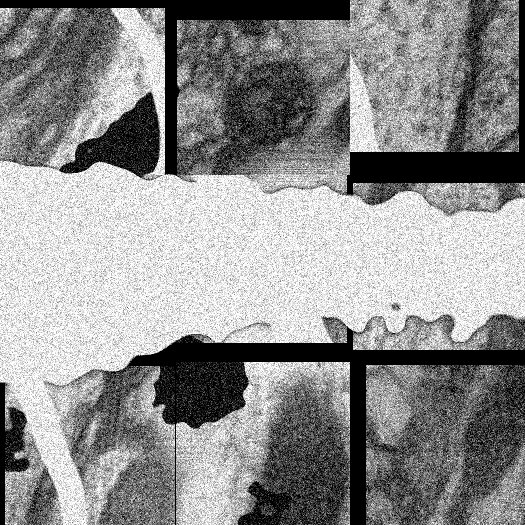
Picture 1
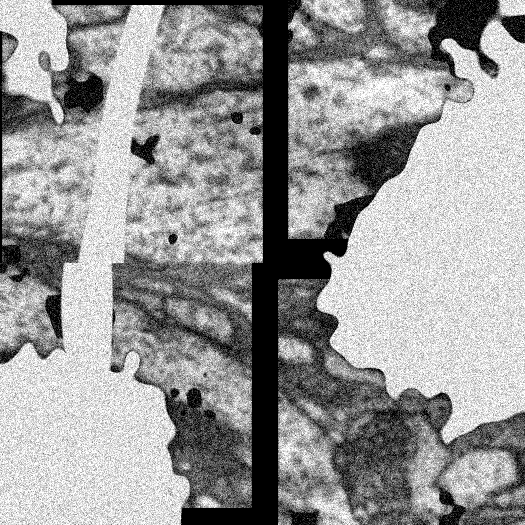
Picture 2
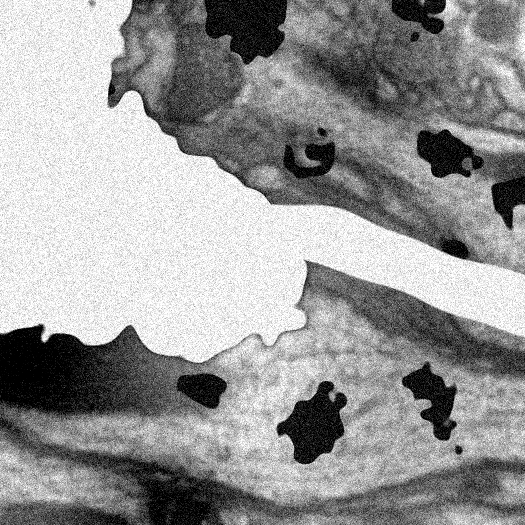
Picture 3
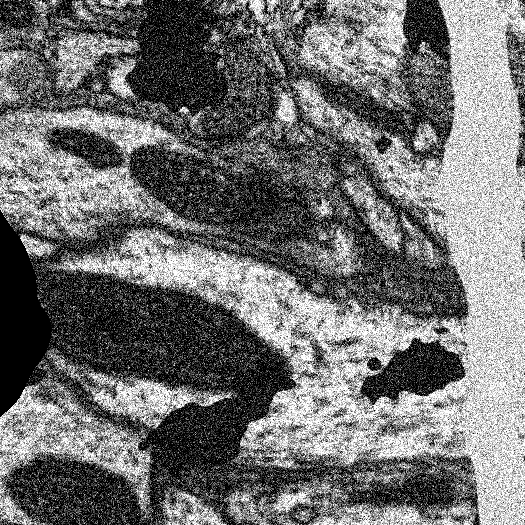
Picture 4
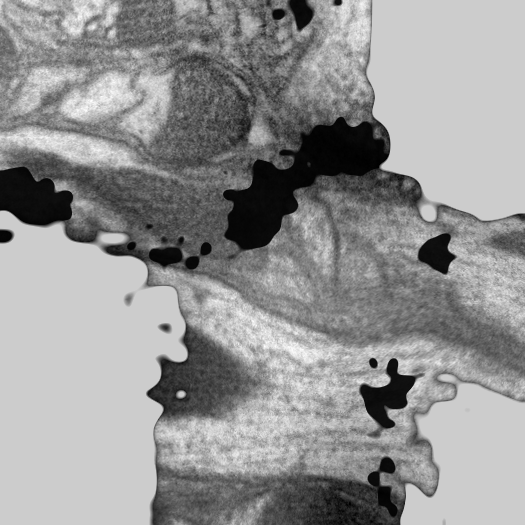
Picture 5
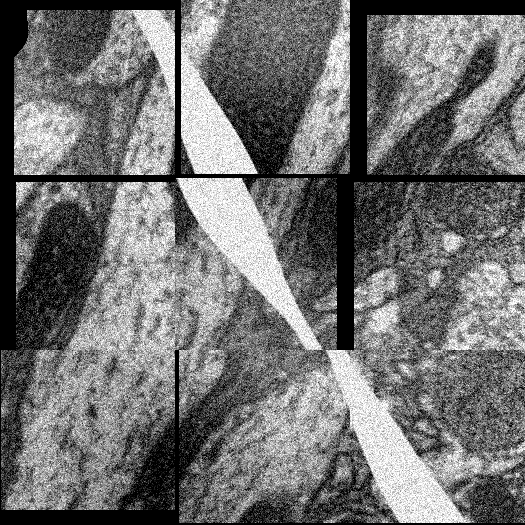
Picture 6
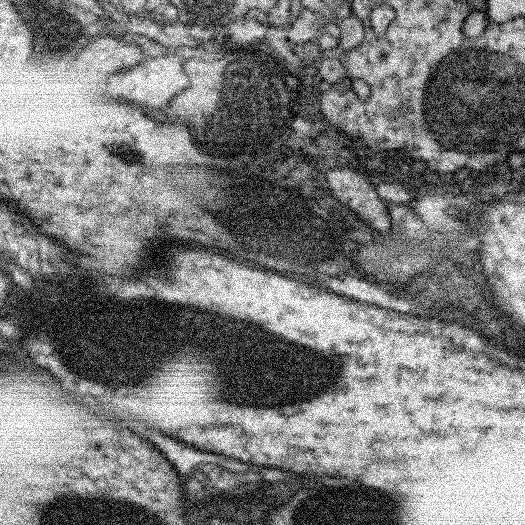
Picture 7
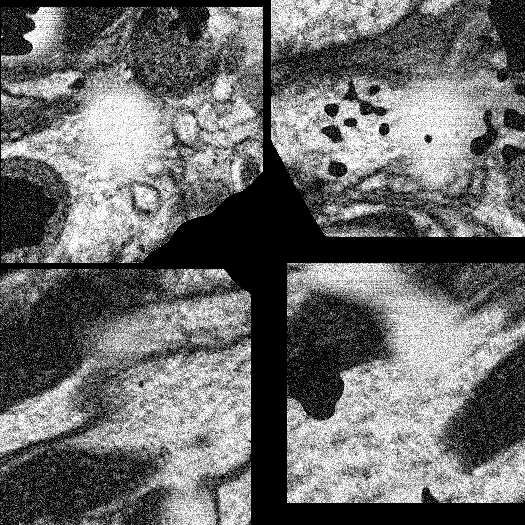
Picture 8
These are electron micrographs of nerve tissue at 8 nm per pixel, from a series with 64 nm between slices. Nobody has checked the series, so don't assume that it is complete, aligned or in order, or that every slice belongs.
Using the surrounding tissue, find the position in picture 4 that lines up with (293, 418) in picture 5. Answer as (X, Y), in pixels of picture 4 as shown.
(362, 405)

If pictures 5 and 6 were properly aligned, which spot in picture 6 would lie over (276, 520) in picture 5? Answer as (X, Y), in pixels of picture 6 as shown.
(65, 223)

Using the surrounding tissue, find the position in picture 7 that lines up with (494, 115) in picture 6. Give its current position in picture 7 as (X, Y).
(161, 118)

